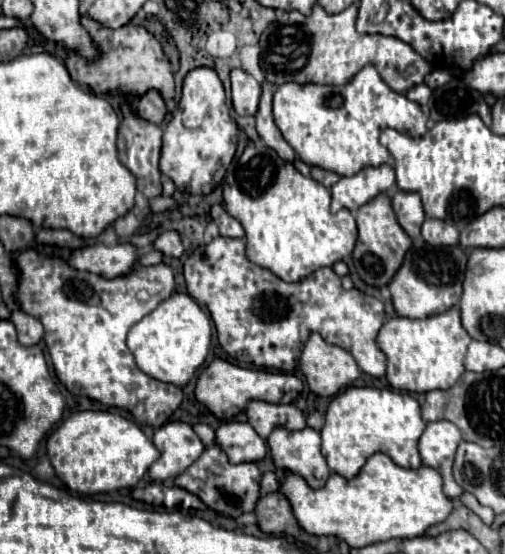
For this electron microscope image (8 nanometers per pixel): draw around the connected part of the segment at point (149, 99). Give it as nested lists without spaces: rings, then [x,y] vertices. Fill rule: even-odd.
[[[148,91],[146,95],[142,95],[140,101],[138,101],[138,107],[136,107],[136,115],[150,121],[150,123],[160,125],[164,115],[166,115],[166,103],[160,97],[160,93],[158,91]]]

